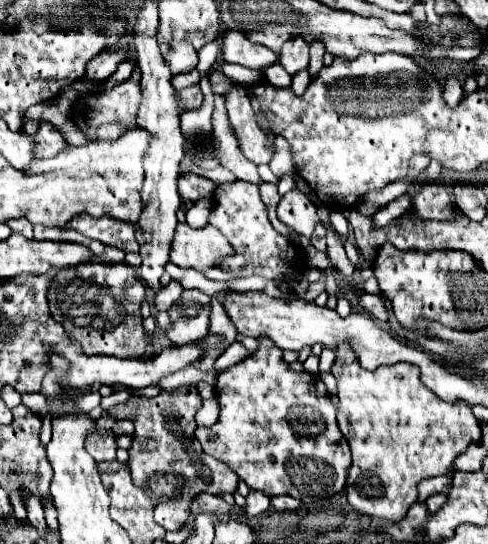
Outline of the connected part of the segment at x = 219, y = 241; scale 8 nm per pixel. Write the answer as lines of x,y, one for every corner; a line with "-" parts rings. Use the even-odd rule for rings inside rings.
178,224
172,240
170,262
180,268
208,272
210,268
216,268
224,256
232,256
232,246
216,228
208,224
206,228
192,230
188,224

